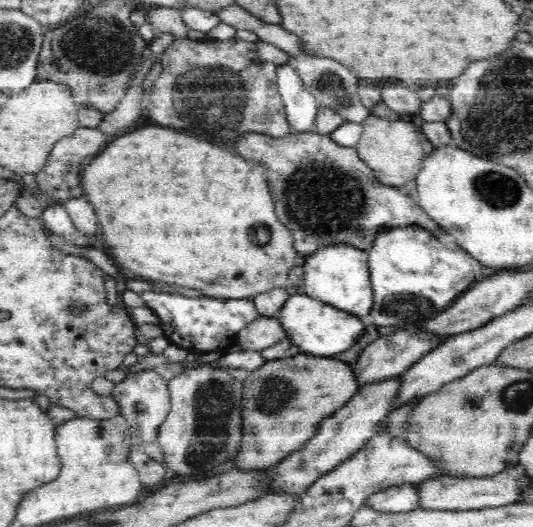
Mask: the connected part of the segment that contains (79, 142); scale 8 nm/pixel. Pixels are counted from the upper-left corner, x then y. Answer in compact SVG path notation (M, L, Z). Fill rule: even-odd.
M77 128L70 136L58 140L46 160L46 166L38 174L34 174L38 181L38 190L50 196L56 204L62 204L72 197L82 197L84 194L80 186L81 171L84 168L82 164L88 164L94 158L90 154L98 154L102 150L102 132L96 132L96 130Z

